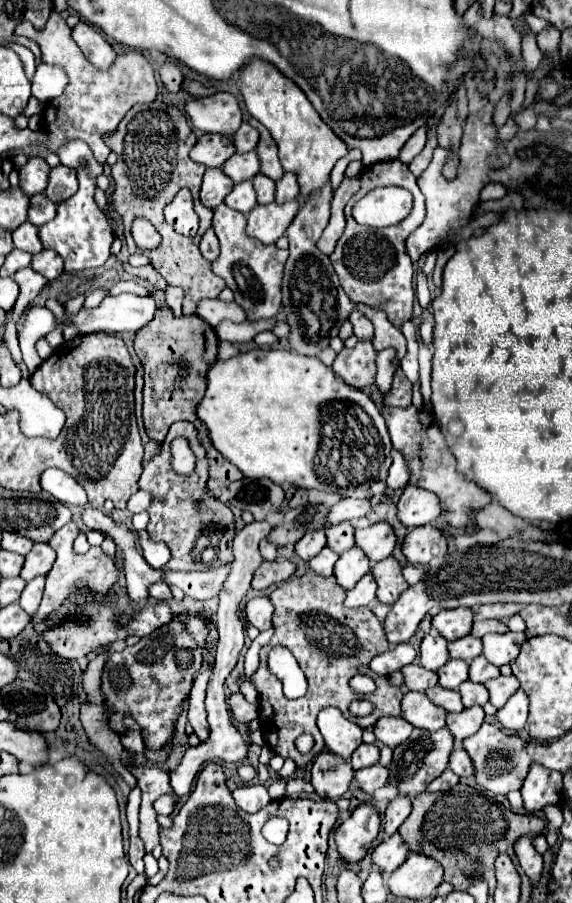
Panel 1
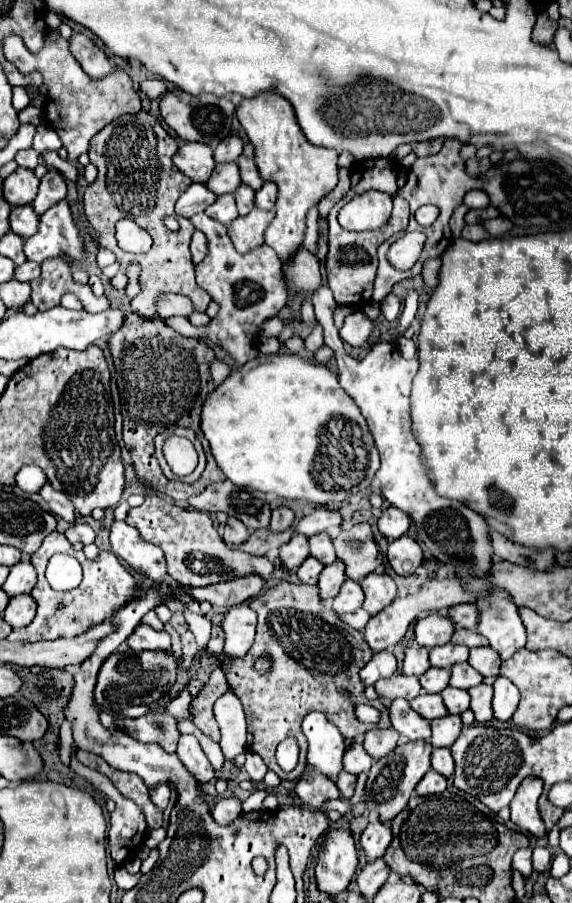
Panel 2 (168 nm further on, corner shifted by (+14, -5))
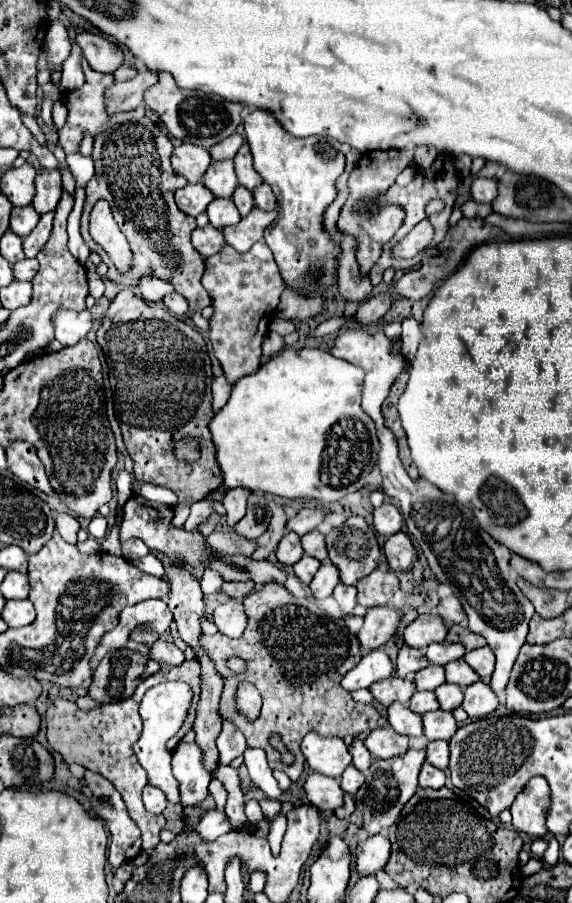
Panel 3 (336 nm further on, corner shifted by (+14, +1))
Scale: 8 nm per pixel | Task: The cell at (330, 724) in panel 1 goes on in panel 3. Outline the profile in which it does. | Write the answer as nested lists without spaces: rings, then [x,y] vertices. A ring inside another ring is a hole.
[[[316,730],[308,732],[302,740],[302,754],[312,770],[326,776],[340,776],[352,762],[352,756],[342,738],[320,736]]]

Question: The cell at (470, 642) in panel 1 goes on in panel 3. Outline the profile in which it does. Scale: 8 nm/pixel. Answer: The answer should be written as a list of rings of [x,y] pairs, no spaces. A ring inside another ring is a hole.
[[[434,642],[426,648],[426,658],[438,666],[444,666],[452,660],[458,660],[464,654],[466,654],[466,648],[462,644],[452,644],[452,642]]]

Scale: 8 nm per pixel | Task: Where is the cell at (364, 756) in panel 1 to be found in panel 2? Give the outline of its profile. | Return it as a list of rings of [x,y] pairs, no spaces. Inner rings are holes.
[[[356,740],[344,754],[344,770],[350,772],[350,774],[362,774],[362,772],[368,772],[372,766],[372,758],[368,756],[368,752],[364,750],[362,742]]]

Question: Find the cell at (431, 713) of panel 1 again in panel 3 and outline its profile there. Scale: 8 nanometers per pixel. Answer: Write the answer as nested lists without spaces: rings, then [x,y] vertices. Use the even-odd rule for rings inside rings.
[[[396,702],[388,708],[388,722],[398,734],[406,734],[406,736],[422,736],[424,734],[422,716],[412,712],[402,702]]]

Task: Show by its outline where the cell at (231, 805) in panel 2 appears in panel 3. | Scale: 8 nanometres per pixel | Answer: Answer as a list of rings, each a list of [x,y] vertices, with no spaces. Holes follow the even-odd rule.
[[[218,808],[208,810],[208,812],[202,816],[202,820],[196,824],[196,830],[198,830],[198,834],[200,834],[204,840],[216,840],[218,836],[230,832],[230,828],[232,828],[232,826],[230,826],[230,820],[228,820],[226,812],[224,812],[224,810],[218,810]]]

